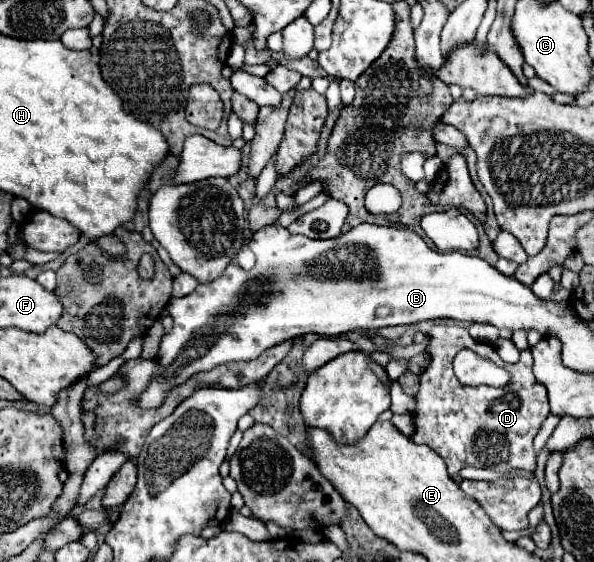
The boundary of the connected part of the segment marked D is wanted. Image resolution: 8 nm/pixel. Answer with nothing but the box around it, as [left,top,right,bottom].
[413,324,549,476]

